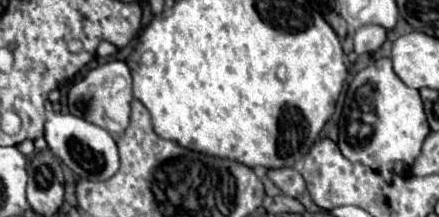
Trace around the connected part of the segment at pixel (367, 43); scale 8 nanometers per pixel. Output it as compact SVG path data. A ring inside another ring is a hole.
M365 25L355 31L355 53L373 53L387 39L387 29L381 25Z

